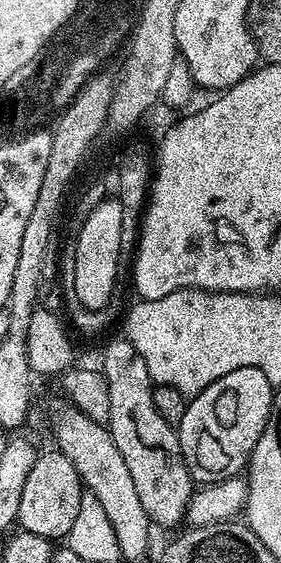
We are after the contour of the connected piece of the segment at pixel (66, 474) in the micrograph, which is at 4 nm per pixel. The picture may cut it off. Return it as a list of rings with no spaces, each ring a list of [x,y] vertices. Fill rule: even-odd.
[[[57,449],[46,451],[43,455],[41,452],[24,479],[17,526],[51,541],[65,540],[80,513],[83,494],[82,479],[76,473],[76,465],[72,465],[72,461],[68,461],[68,457]]]

